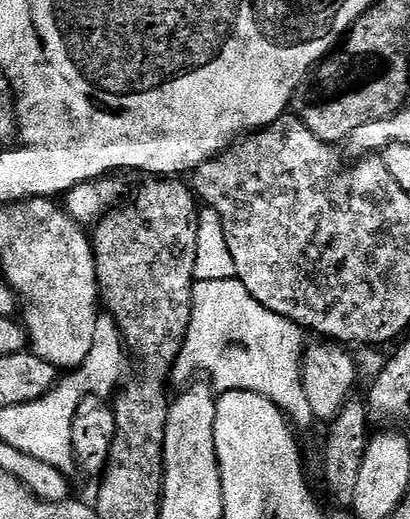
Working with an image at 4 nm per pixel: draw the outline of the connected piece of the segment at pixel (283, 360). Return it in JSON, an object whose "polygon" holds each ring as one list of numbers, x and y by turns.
{"polygon":[[197,280,192,286,190,326,186,330,186,338,180,356,176,359,176,366,172,369,171,379,184,386,193,378,199,377,196,376,199,372,205,372,206,375,212,376,208,378,217,393,242,390,265,396,277,404,297,429,308,428,311,424,315,425,317,419,310,410,310,401,306,398,300,373,300,365,304,362,306,351,304,336,306,337,305,329,290,322,290,318,274,314,274,310,266,310,266,306,262,306,262,302,258,302,258,298,254,298,254,294,250,294,250,290,246,290,246,286,240,280]]}

